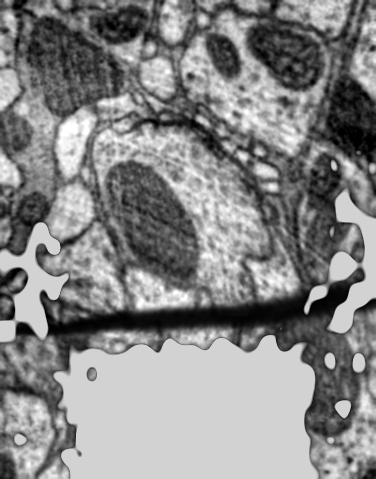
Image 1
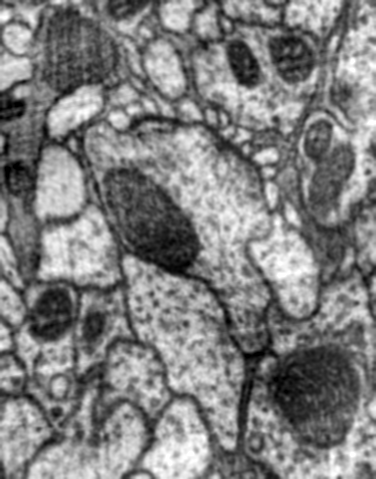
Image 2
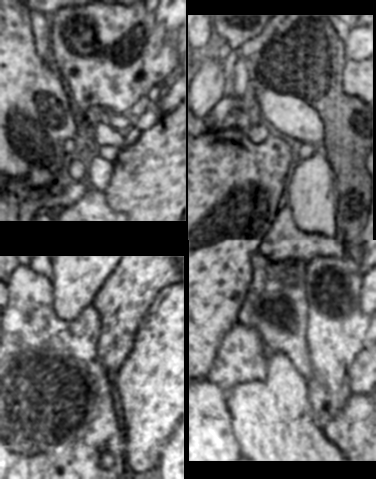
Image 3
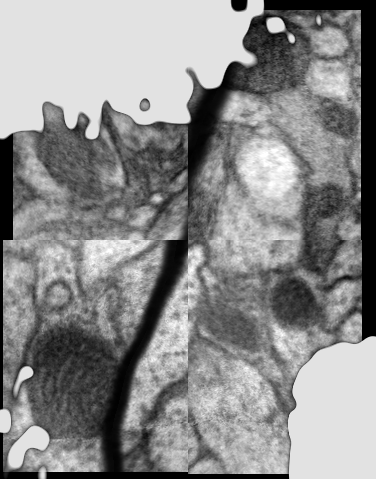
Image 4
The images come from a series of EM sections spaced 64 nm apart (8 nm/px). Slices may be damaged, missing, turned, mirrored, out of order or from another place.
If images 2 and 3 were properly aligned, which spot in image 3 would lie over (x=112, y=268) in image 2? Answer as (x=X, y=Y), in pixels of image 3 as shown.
(x=272, y=242)

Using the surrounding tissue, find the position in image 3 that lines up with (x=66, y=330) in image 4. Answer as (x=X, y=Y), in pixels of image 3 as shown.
(x=36, y=346)

